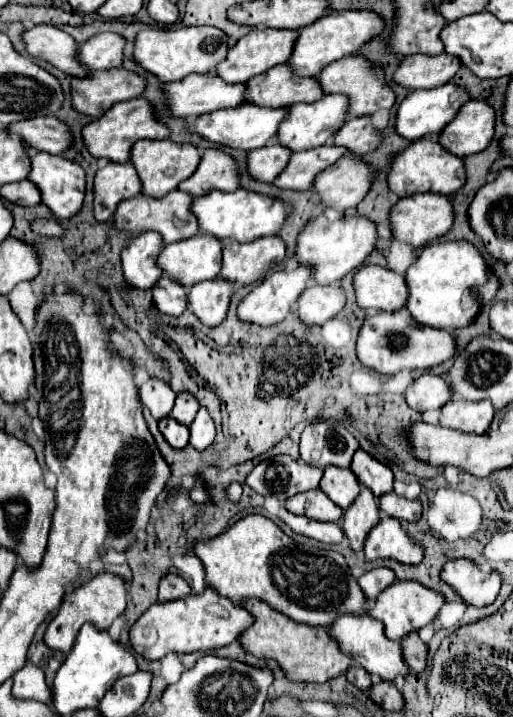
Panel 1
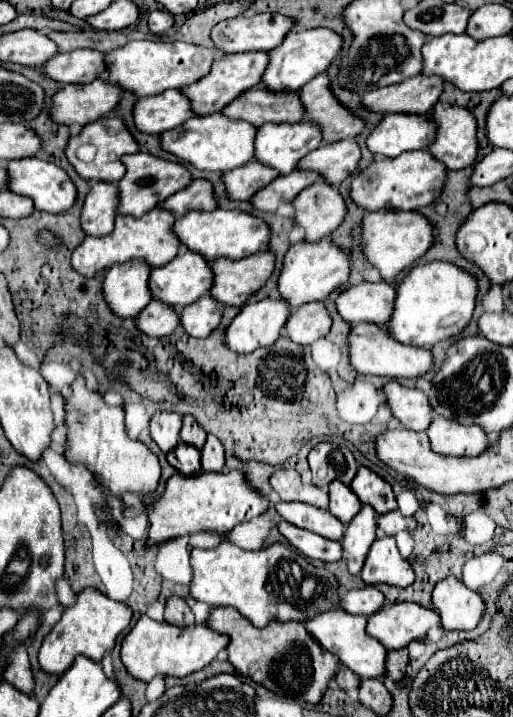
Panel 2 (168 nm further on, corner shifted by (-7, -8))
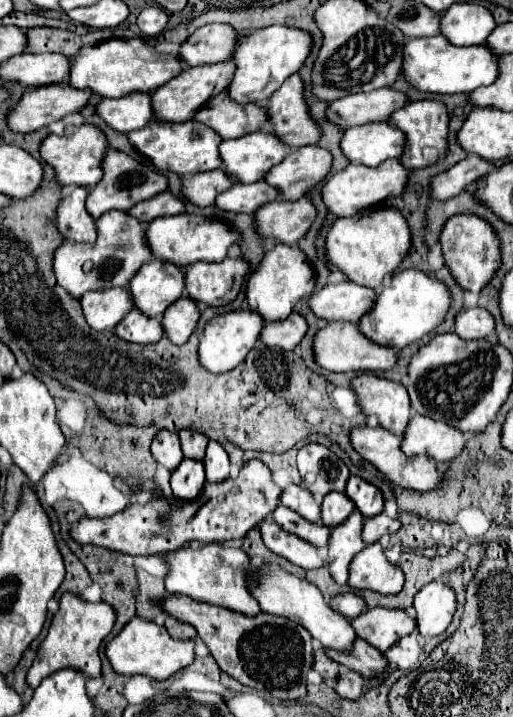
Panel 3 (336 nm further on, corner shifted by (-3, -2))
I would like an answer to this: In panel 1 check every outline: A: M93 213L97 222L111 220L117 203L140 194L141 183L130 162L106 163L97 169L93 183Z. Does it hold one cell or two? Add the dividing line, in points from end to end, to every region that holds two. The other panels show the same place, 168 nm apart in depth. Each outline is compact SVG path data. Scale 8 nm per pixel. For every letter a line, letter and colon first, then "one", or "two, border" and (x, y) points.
A: one

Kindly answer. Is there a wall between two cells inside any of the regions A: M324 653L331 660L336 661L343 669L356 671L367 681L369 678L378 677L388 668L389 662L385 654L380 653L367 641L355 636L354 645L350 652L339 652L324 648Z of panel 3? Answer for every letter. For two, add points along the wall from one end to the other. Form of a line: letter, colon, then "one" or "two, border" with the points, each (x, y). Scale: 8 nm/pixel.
A: one

